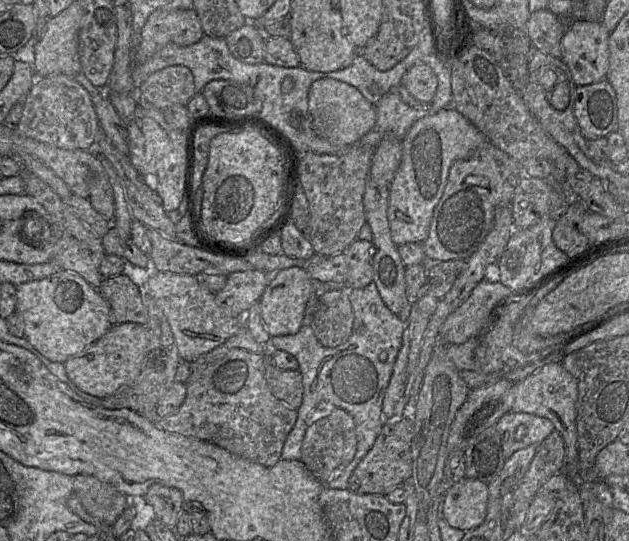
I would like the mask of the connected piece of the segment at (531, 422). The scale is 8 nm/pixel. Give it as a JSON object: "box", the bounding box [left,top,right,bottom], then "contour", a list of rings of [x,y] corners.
{"box":[495,412,554,458],"contour":[[[508,412],[495,425],[500,437],[504,458],[533,444],[541,444],[554,430],[549,419],[529,413]]]}

